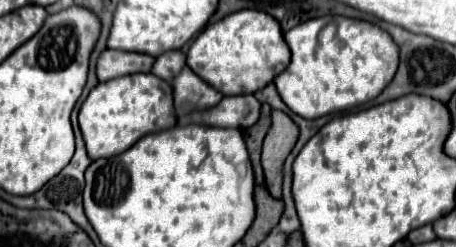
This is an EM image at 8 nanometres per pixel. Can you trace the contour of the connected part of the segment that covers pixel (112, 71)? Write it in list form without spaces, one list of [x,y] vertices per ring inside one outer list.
[[[104,50],[96,62],[96,74],[100,82],[106,82],[106,80],[120,78],[126,74],[150,72],[152,64],[154,64],[154,58],[148,54],[124,52],[124,50]]]

